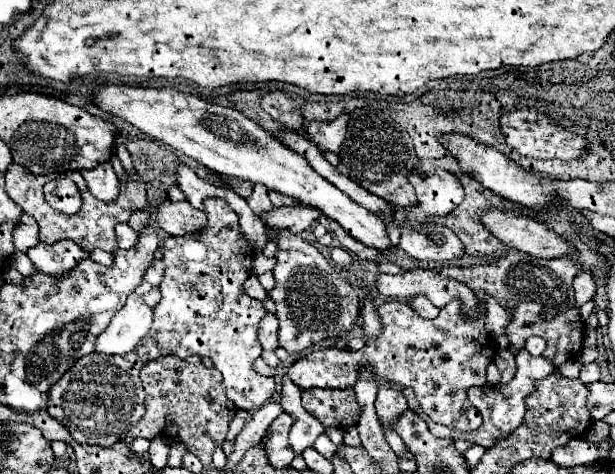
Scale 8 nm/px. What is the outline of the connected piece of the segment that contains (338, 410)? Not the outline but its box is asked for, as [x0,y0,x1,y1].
[301,387,361,429]

